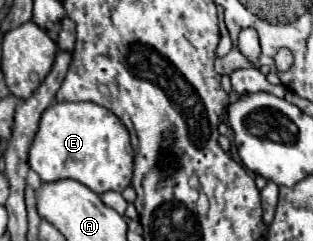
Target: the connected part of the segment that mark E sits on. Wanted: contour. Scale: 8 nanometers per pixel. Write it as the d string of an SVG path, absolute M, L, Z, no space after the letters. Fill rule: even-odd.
M60 102L46 108L28 152L28 166L42 182L76 178L96 194L108 190L122 192L130 186L132 162L134 150L130 146L128 130L110 110L94 102Z

